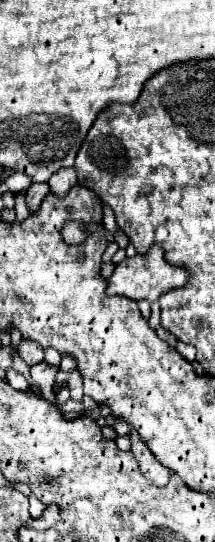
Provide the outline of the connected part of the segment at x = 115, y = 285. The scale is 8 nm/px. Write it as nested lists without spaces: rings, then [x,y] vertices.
[[[150,246],[148,252],[144,254],[136,254],[132,258],[124,258],[114,274],[108,280],[108,288],[106,294],[108,296],[126,296],[132,300],[140,300],[146,298],[148,302],[158,302],[160,294],[166,294],[168,290],[174,290],[176,286],[184,286],[184,282],[188,282],[188,270],[184,270],[182,266],[172,266],[166,258],[164,258],[164,250],[160,250],[160,246]]]

